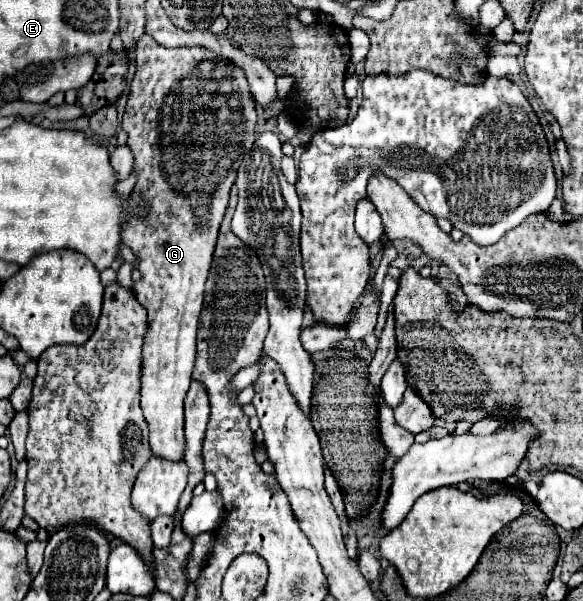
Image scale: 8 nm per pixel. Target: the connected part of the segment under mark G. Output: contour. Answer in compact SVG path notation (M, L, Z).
M148 34L138 40L136 74L130 84L122 128L128 132L128 146L136 158L134 172L138 174L138 182L132 198L144 200L150 214L148 218L130 220L122 230L122 240L140 260L138 270L142 272L142 280L134 284L132 292L148 312L140 366L140 406L150 428L152 452L162 458L172 458L172 462L184 456L184 394L192 380L204 282L238 166L242 164L242 156L246 156L256 142L256 120L256 102L246 74L232 60L202 46L166 48L154 38L148 38Z

